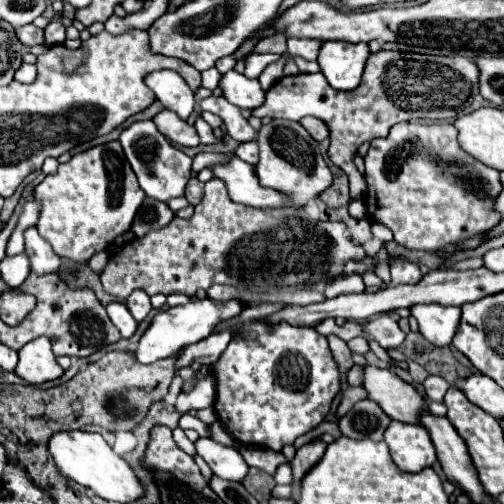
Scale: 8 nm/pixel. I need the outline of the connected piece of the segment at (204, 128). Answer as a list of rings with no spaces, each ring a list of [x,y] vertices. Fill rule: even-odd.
[[[198,118],[194,126],[196,126],[198,134],[200,134],[202,144],[218,144],[218,142],[220,142],[220,138],[216,138],[216,136],[214,136],[214,130],[212,130],[212,128],[202,120],[202,118]]]

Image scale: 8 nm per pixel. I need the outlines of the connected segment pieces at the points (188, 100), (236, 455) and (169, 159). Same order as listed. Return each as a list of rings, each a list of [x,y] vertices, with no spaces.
[[[158,70],[146,76],[146,84],[154,90],[162,106],[176,112],[182,120],[186,120],[194,112],[194,94],[184,82],[184,78],[180,78],[180,74],[174,74],[172,70]]]
[[[200,438],[196,442],[196,452],[206,460],[206,464],[214,470],[218,478],[242,484],[248,476],[250,466],[244,462],[242,454],[236,448],[222,446],[210,438]]]
[[[152,120],[134,122],[130,128],[126,128],[120,134],[120,144],[124,148],[126,160],[130,162],[140,188],[146,192],[146,196],[168,202],[170,198],[184,196],[184,186],[190,178],[190,166],[192,158],[186,156],[182,150],[174,148],[156,128]]]

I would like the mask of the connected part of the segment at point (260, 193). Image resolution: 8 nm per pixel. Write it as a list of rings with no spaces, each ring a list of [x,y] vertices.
[[[236,156],[226,160],[224,164],[210,166],[210,170],[226,184],[232,202],[246,204],[252,208],[280,208],[290,204],[288,196],[280,192],[276,194],[276,190],[272,188],[262,188],[256,178],[256,168]]]

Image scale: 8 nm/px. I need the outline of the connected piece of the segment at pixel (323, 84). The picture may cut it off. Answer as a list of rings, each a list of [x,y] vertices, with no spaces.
[[[382,50],[382,52],[376,52],[368,58],[362,84],[356,90],[350,90],[350,92],[332,90],[332,86],[328,86],[324,74],[320,74],[320,72],[284,76],[266,92],[266,102],[260,108],[252,110],[252,114],[258,118],[268,116],[268,118],[284,118],[284,120],[300,120],[304,116],[316,116],[322,122],[326,122],[330,128],[328,156],[336,166],[340,166],[348,174],[350,198],[362,200],[364,190],[366,190],[366,182],[352,162],[358,146],[362,142],[370,142],[374,138],[388,136],[390,128],[400,122],[418,120],[418,118],[456,120],[472,104],[474,96],[478,96],[478,76],[480,76],[480,70],[478,70],[476,62],[470,58],[464,58],[464,56],[426,56],[426,54],[400,54],[400,52]]]

